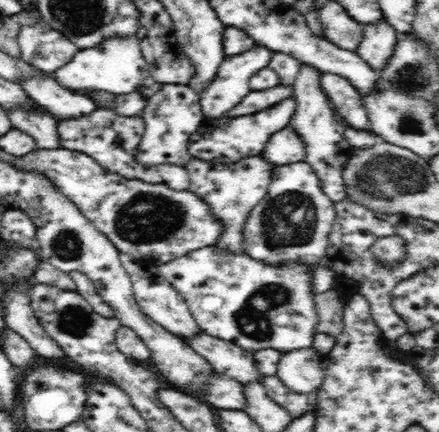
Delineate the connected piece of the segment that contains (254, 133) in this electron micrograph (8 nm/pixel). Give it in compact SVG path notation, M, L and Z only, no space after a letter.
M294 96L281 100L272 108L241 115L241 117L205 118L203 123L190 135L188 152L192 157L213 163L233 163L247 157L260 155L269 138L277 131L290 125L290 119L296 110Z

